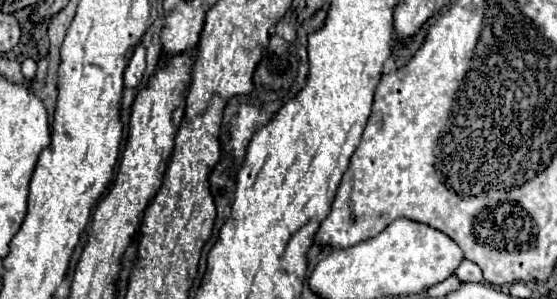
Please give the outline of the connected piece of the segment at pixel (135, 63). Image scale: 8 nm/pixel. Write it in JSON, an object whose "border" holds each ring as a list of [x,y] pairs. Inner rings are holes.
{"border":[[[140,44],[136,48],[136,52],[134,52],[134,56],[132,56],[126,72],[124,72],[124,84],[126,84],[126,88],[136,88],[138,86],[138,82],[140,82],[140,78],[144,74],[144,68],[146,68],[146,50]]]}

